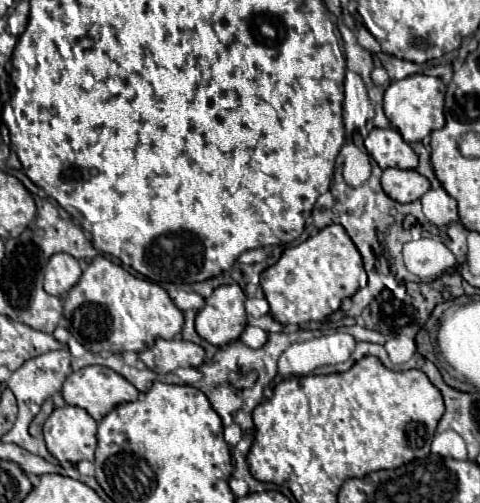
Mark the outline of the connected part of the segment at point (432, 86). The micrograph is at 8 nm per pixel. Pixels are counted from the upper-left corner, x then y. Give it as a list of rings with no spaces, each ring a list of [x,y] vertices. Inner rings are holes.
[[[413,74],[403,80],[391,82],[391,86],[385,90],[383,108],[385,116],[391,120],[391,126],[403,136],[405,142],[421,142],[433,130],[443,128],[445,124],[443,102],[445,102],[445,84],[441,82],[441,78]]]

